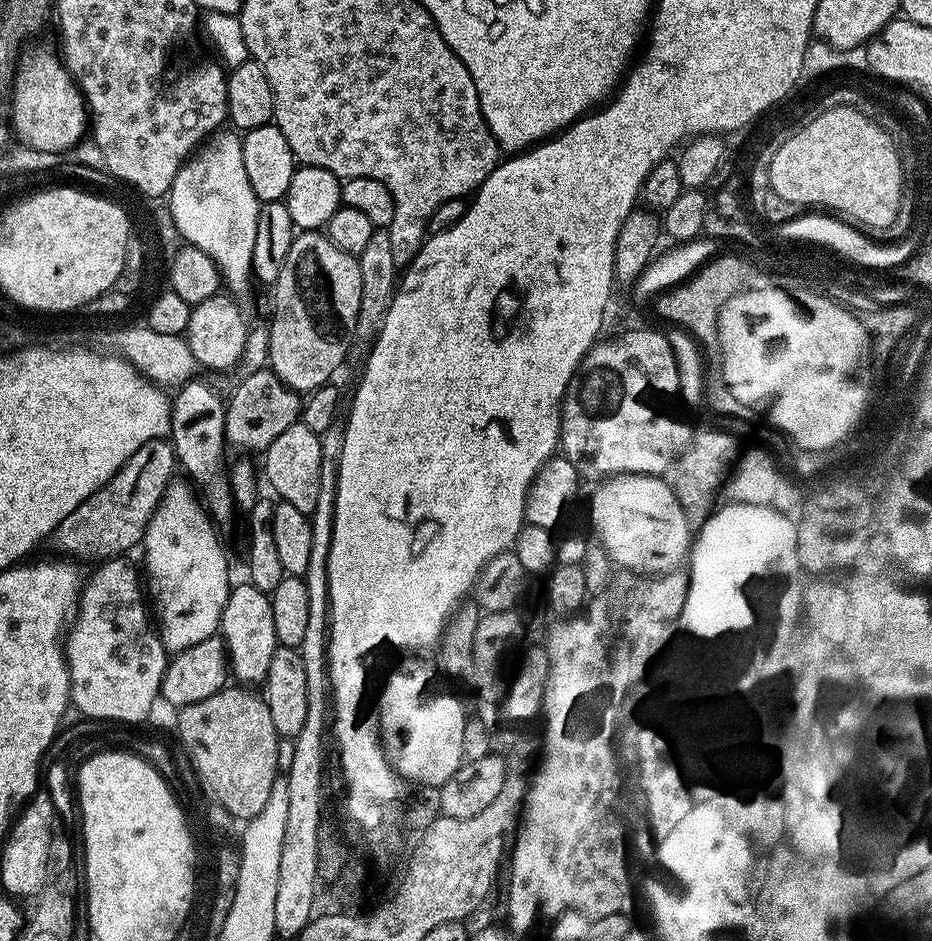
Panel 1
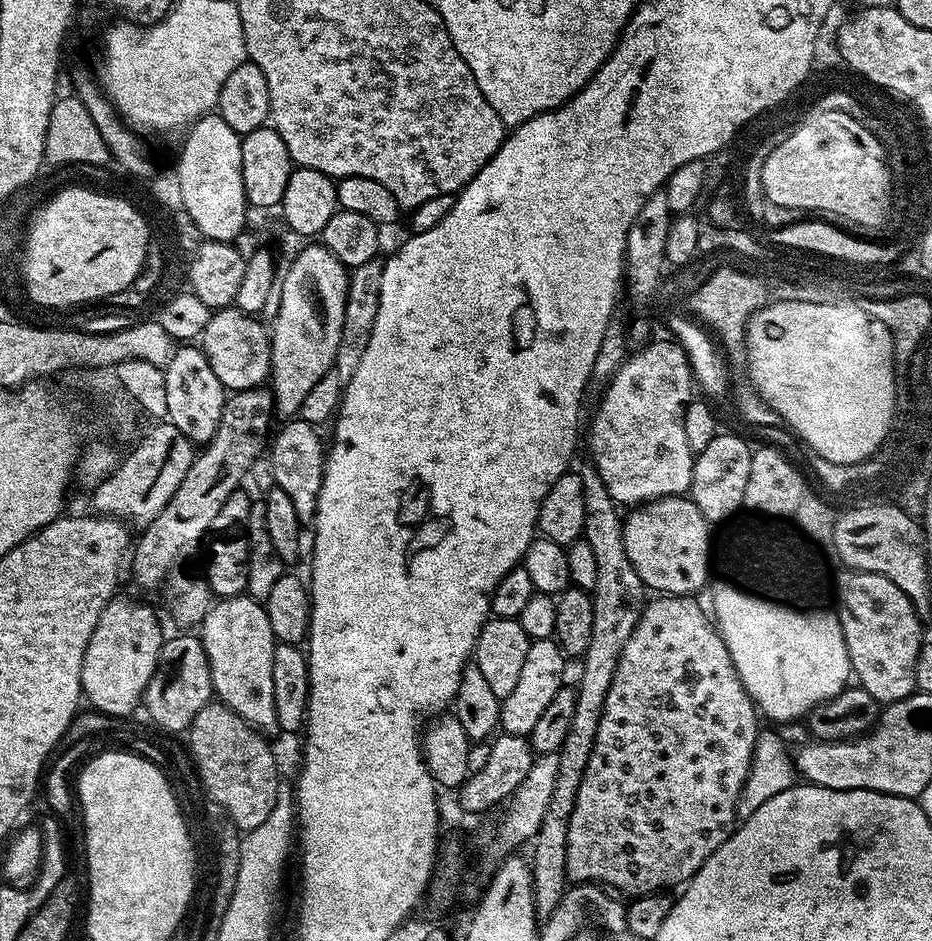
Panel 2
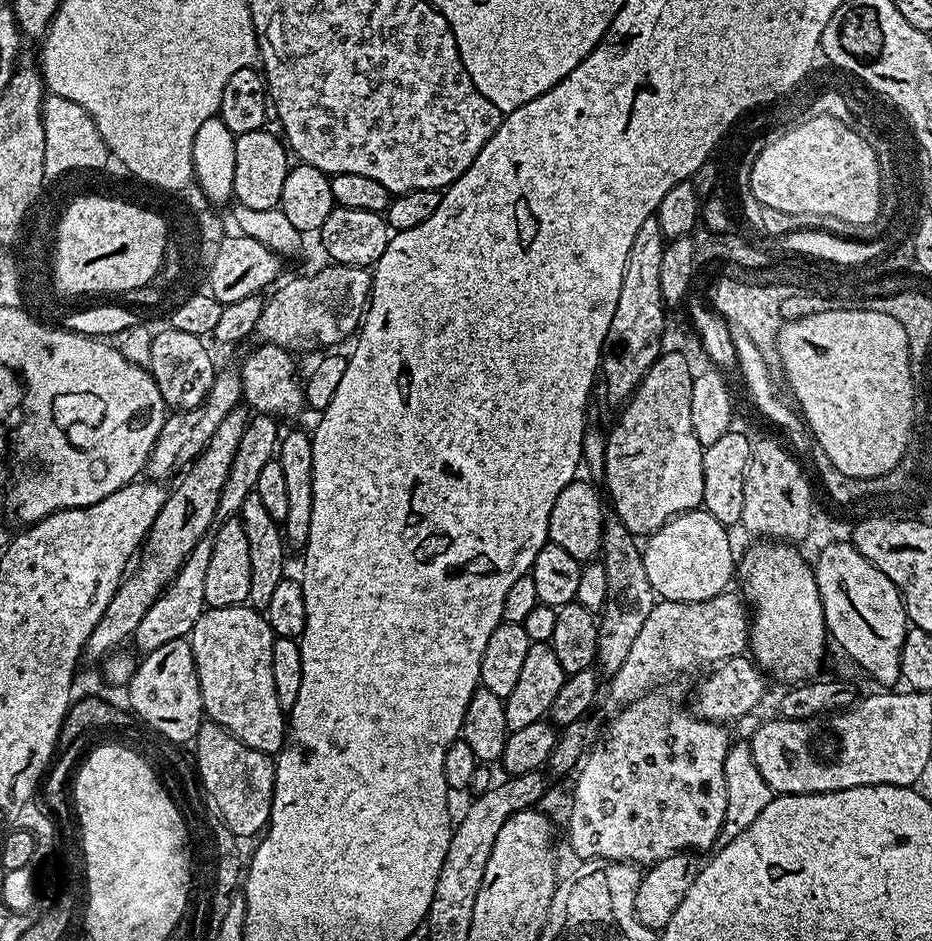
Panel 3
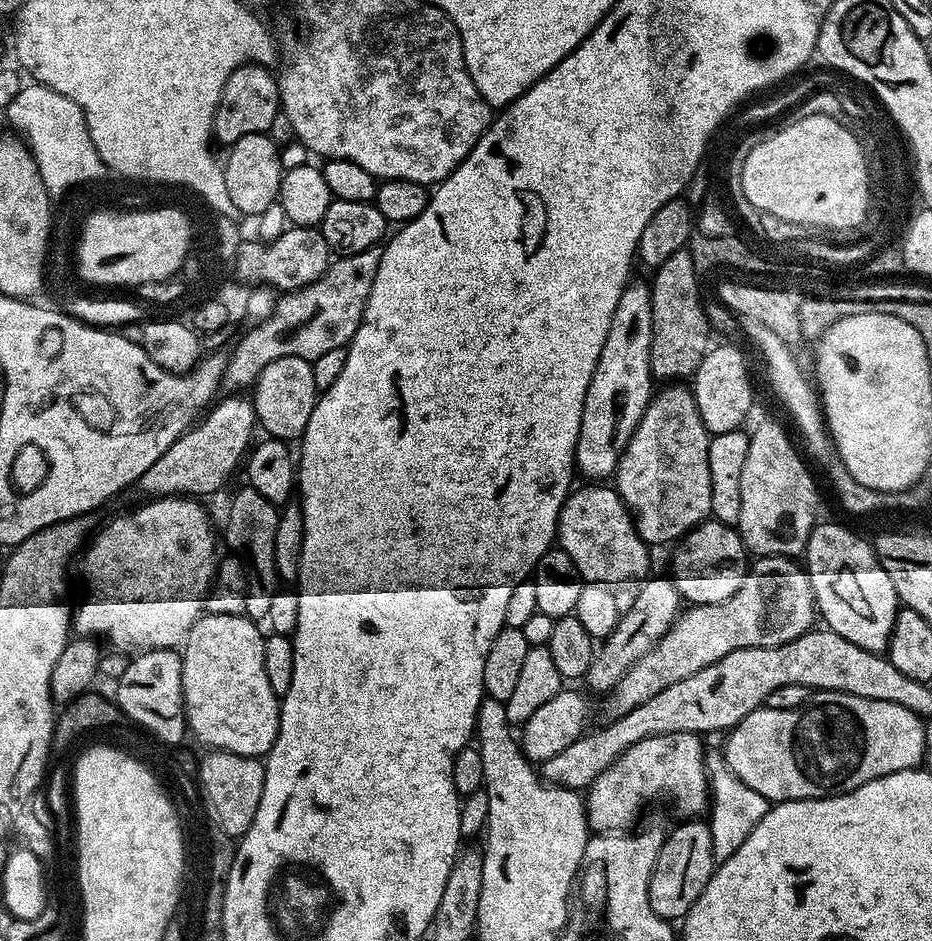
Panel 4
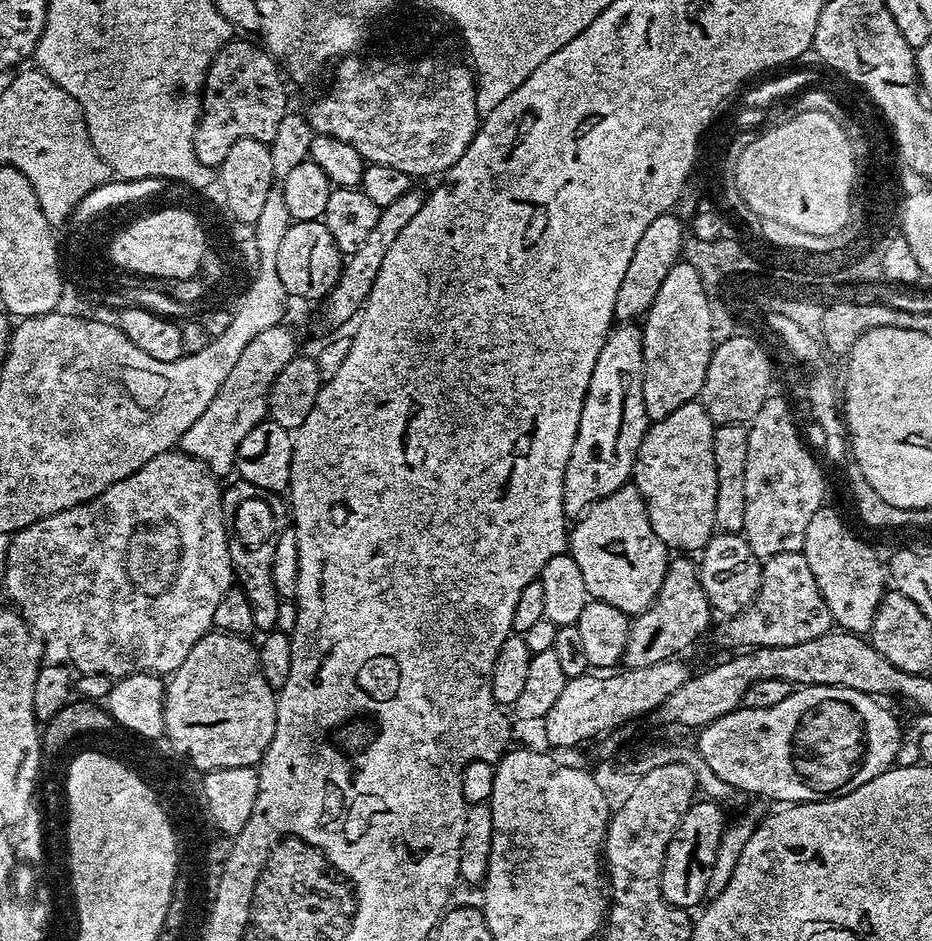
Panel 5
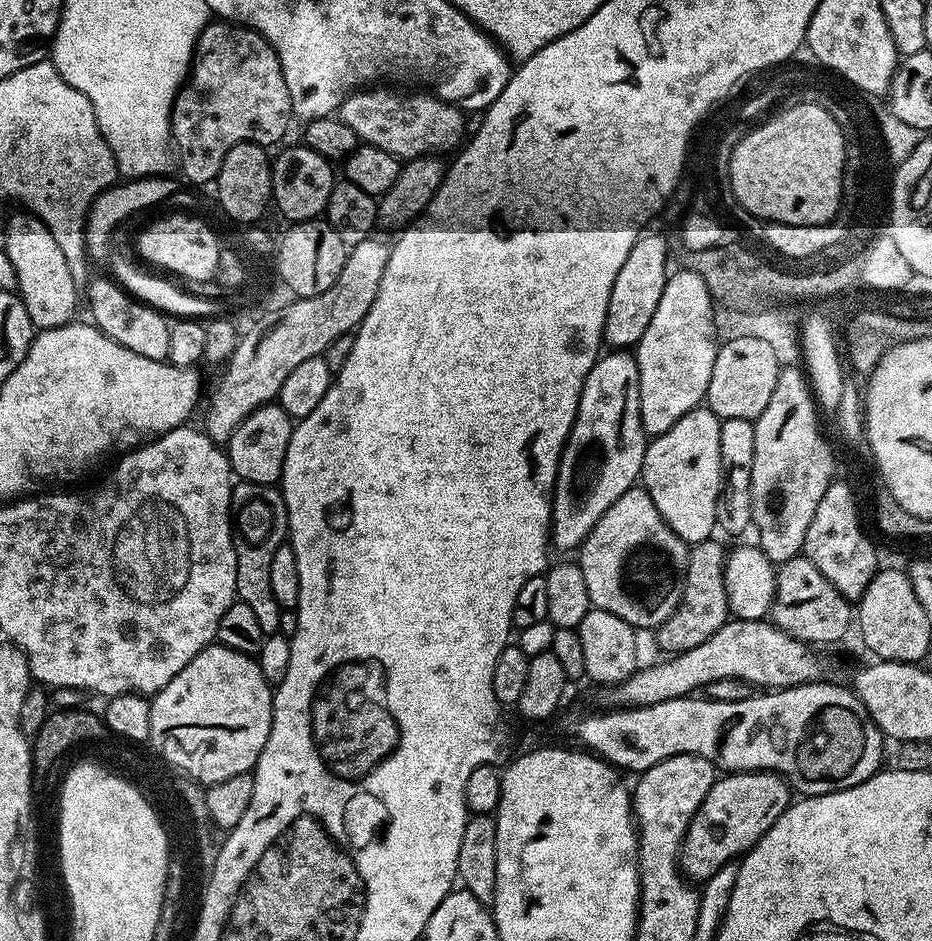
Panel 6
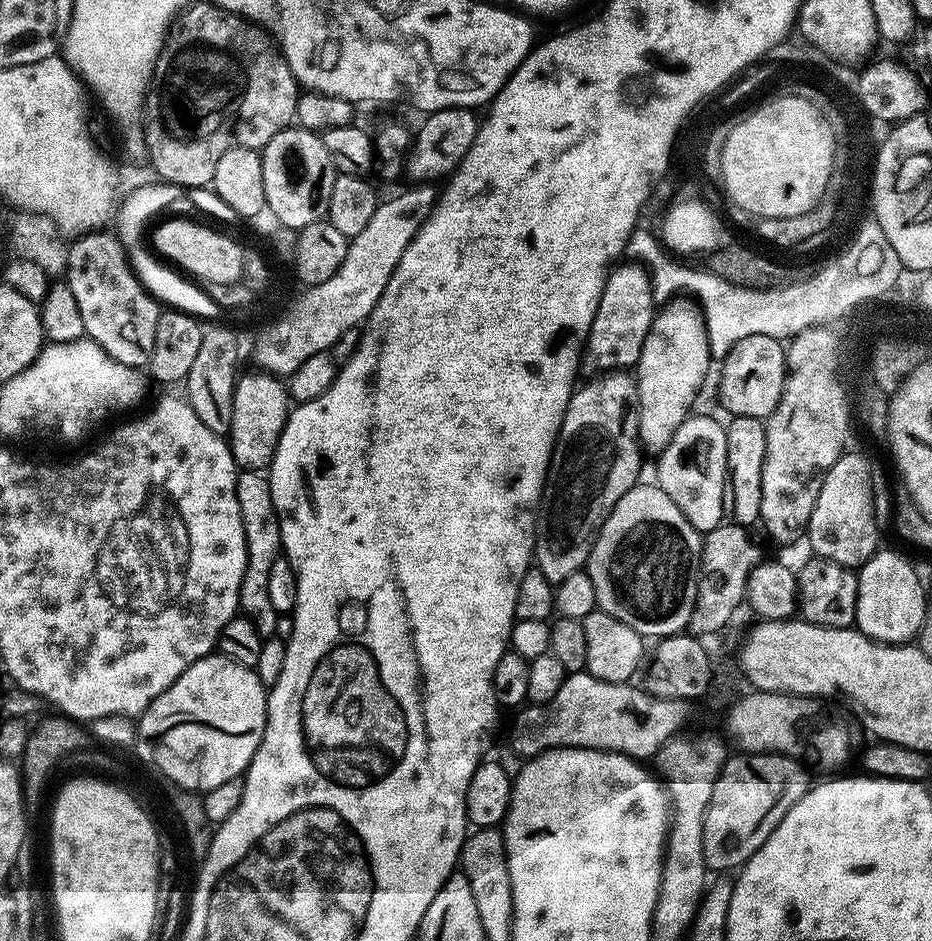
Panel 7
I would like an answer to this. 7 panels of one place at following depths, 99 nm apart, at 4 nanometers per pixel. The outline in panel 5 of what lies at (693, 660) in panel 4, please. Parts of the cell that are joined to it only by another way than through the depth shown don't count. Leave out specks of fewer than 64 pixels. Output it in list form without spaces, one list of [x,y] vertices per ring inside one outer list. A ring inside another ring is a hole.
[[[803,552],[767,557],[760,570],[760,589],[756,591],[756,599],[744,611],[736,616],[727,617],[723,622],[725,624],[720,628],[720,640],[726,647],[732,648],[728,650],[798,646],[798,642],[810,642],[810,638],[818,638],[834,628],[830,606],[826,606],[826,598],[822,598],[822,590],[818,590],[818,582],[814,582],[810,562],[806,562]]]

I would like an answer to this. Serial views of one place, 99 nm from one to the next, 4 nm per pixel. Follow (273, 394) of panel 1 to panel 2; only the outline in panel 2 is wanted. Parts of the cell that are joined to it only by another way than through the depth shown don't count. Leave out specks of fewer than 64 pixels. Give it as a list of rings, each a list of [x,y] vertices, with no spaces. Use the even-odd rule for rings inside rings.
[[[261,386],[233,392],[225,399],[222,410],[222,422],[218,422],[218,430],[214,430],[214,438],[210,438],[208,444],[203,445],[197,451],[194,462],[190,470],[186,470],[186,478],[182,478],[182,483],[178,485],[178,490],[174,490],[174,498],[166,502],[162,514],[154,518],[154,522],[143,525],[140,541],[135,541],[130,552],[130,564],[132,560],[132,576],[136,579],[136,584],[140,588],[156,588],[202,541],[211,533],[212,523],[218,515],[218,510],[222,510],[222,502],[230,498],[243,484],[244,475],[256,464],[256,459],[260,455],[265,455],[266,441],[269,439],[270,431],[268,427],[274,423],[273,395],[267,387]]]

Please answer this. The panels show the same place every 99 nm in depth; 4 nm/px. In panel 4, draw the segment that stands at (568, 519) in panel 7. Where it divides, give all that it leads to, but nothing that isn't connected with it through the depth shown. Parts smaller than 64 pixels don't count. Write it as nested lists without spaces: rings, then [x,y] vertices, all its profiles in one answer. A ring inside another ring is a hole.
[[[633,279],[622,290],[618,306],[614,306],[614,318],[610,318],[610,330],[606,334],[606,342],[602,342],[602,354],[598,354],[598,366],[582,406],[574,468],[579,475],[581,472],[585,476],[585,481],[604,482],[615,473],[638,422],[642,422],[642,414],[654,395],[650,366],[653,338],[652,289],[645,281],[643,284]]]

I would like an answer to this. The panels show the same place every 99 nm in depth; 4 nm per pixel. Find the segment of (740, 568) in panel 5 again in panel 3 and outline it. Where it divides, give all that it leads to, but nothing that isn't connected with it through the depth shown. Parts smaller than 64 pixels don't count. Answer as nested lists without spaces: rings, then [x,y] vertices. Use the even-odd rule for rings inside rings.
[[[703,510],[680,512],[643,541],[642,551],[650,586],[662,600],[702,602],[725,591],[734,580],[738,556],[732,553],[729,529]]]

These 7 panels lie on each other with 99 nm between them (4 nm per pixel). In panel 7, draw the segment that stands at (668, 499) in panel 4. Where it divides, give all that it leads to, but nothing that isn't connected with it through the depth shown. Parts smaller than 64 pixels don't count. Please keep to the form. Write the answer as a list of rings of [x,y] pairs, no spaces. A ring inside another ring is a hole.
[[[690,414],[674,430],[674,438],[670,438],[670,446],[659,453],[656,464],[655,483],[659,484],[666,494],[670,494],[670,502],[686,514],[686,518],[701,534],[708,533],[720,526],[726,516],[724,506],[724,486],[728,478],[726,466],[726,434],[725,425],[719,424],[712,416],[696,416]]]

